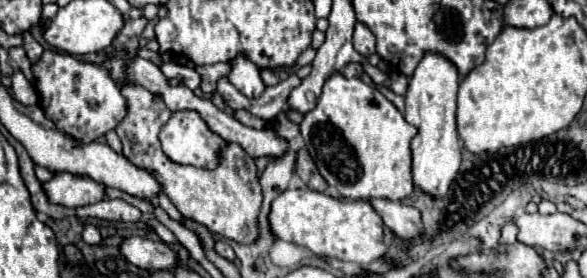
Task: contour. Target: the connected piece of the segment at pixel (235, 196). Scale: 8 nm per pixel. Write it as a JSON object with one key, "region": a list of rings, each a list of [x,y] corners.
{"region":[[[126,48],[114,56],[104,56],[102,60],[102,68],[106,68],[106,72],[110,72],[110,76],[118,80],[118,84],[122,84],[122,96],[126,96],[128,112],[122,118],[122,122],[116,126],[116,134],[122,142],[124,156],[132,164],[154,172],[158,176],[158,182],[162,184],[164,194],[188,220],[194,220],[206,226],[210,232],[218,232],[240,244],[254,242],[258,236],[256,218],[262,202],[254,158],[248,156],[240,144],[226,142],[226,146],[218,152],[218,166],[214,170],[174,164],[158,144],[158,132],[162,130],[162,124],[170,120],[172,112],[168,110],[160,94],[154,94],[142,88],[140,84],[134,84],[130,76],[126,76],[128,60],[130,60],[130,54]]]}

